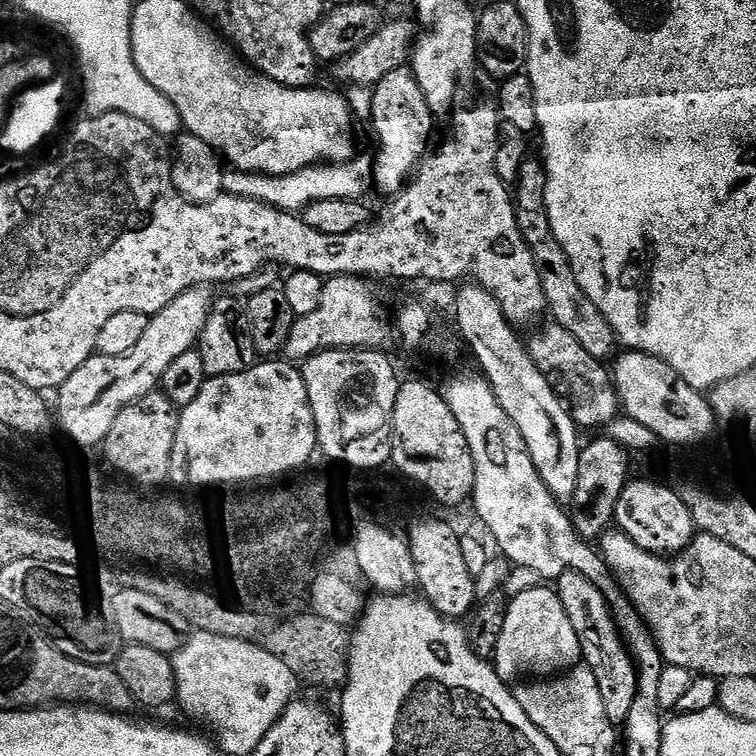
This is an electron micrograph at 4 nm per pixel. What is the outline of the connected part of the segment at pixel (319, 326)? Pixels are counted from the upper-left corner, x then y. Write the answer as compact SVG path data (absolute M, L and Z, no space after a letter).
M334 276L324 280L324 289L322 290L322 298L318 301L318 307L316 307L313 313L306 316L296 317L296 321L292 323L292 329L288 335L287 342L284 343L283 355L287 357L289 361L292 362L303 362L308 359L309 356L314 356L318 352L335 352L337 350L380 350L385 346L384 343L387 342L391 336L394 336L394 328L390 323L390 316L388 320L388 312L386 309L380 305L380 300L376 297L376 292L371 288L369 281L367 279L361 278L359 276Z

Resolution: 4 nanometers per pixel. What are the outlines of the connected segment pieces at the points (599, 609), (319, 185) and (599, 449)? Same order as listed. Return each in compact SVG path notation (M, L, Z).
M567 572L558 578L560 601L574 626L580 639L580 650L583 663L594 674L598 682L598 690L602 690L602 706L604 714L613 725L623 725L624 719L630 714L630 706L634 706L636 693L636 667L627 648L624 647L620 633L616 631L616 622L608 608L606 598L577 572Z
M357 155L345 164L316 165L303 168L294 174L284 176L257 176L255 173L227 171L222 178L225 195L246 197L248 200L259 200L280 211L297 213L318 201L331 198L339 200L360 200L364 192L371 187L373 157Z
M601 436L581 449L578 479L568 506L571 524L581 540L597 541L613 525L618 498L630 478L627 470L630 466L630 459L632 458L629 451L607 436Z

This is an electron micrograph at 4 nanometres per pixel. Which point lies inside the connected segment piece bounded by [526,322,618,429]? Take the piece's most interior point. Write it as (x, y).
(585, 387)

